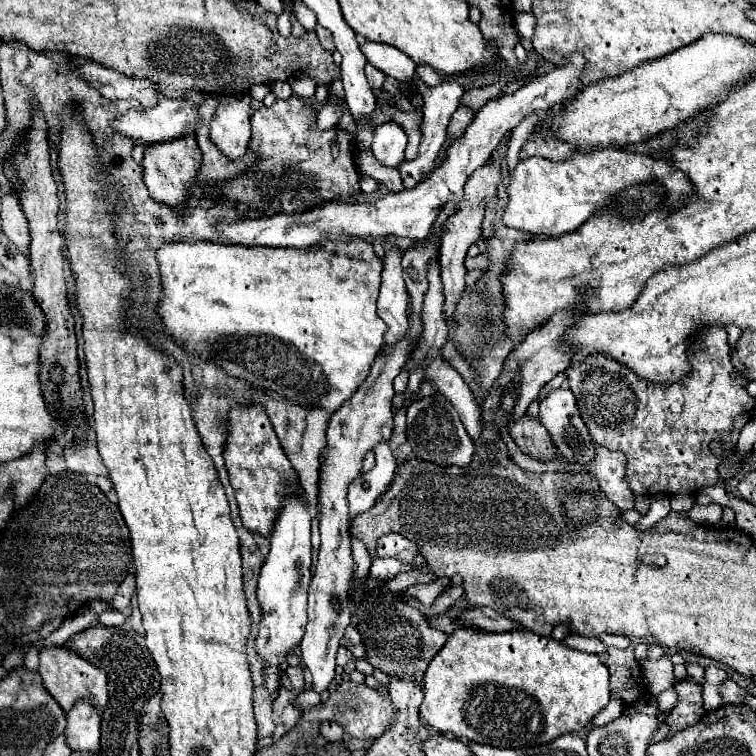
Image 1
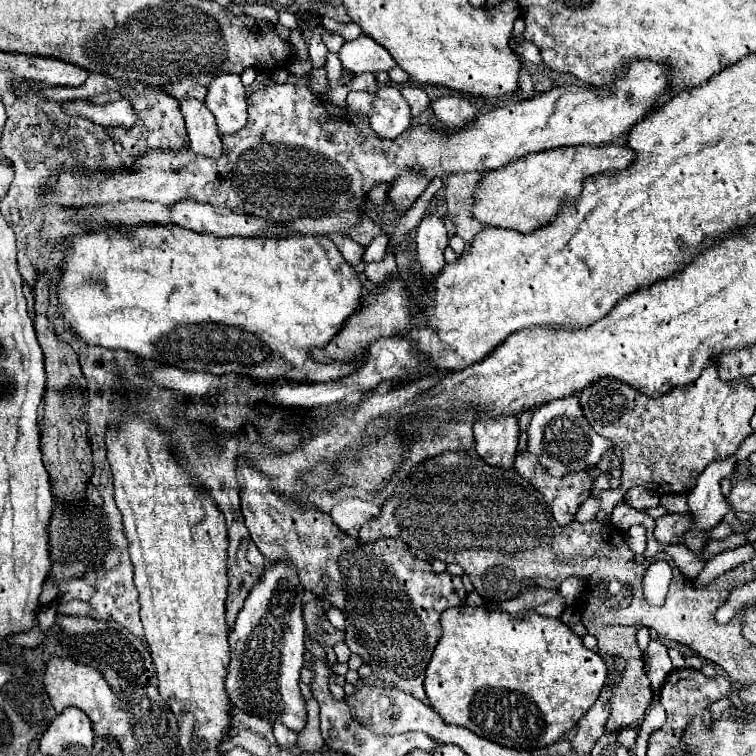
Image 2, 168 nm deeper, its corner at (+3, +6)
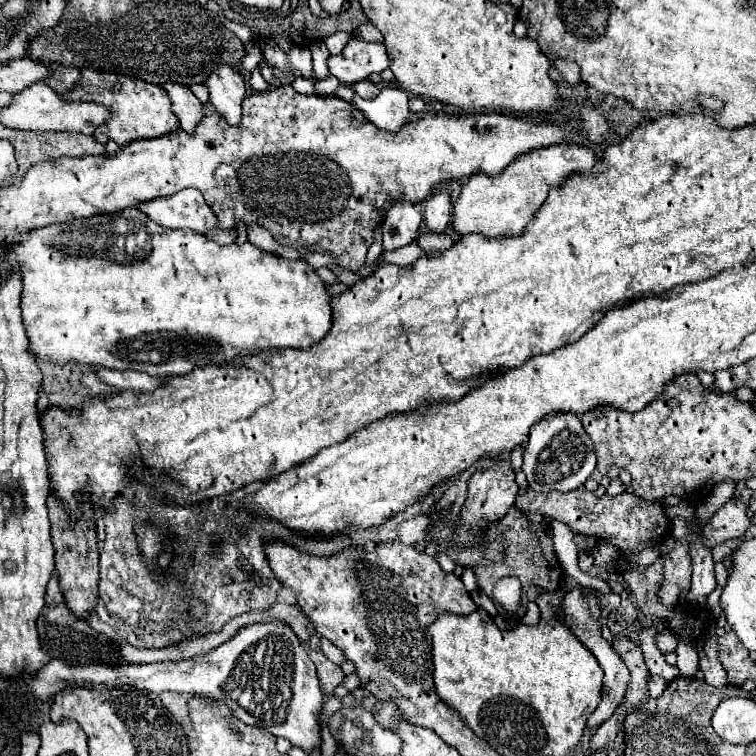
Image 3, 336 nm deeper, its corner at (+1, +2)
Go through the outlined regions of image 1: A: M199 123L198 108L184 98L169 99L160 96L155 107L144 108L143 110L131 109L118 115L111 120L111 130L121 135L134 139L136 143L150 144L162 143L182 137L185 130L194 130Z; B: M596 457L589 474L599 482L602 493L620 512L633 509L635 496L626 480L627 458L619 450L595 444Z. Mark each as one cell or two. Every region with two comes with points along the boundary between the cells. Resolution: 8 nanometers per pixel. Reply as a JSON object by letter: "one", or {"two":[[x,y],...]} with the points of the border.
{"A":"one","B":"one"}

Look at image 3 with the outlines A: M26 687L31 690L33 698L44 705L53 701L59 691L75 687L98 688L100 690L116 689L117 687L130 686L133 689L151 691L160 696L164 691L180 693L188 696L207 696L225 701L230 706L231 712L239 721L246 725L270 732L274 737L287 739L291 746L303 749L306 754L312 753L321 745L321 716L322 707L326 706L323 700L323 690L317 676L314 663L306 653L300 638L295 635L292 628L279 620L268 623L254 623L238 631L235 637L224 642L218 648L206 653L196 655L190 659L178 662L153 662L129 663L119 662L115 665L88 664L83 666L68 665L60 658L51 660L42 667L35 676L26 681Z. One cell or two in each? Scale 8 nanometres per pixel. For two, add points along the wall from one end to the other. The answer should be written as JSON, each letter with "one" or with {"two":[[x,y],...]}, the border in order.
{"A":"one"}

